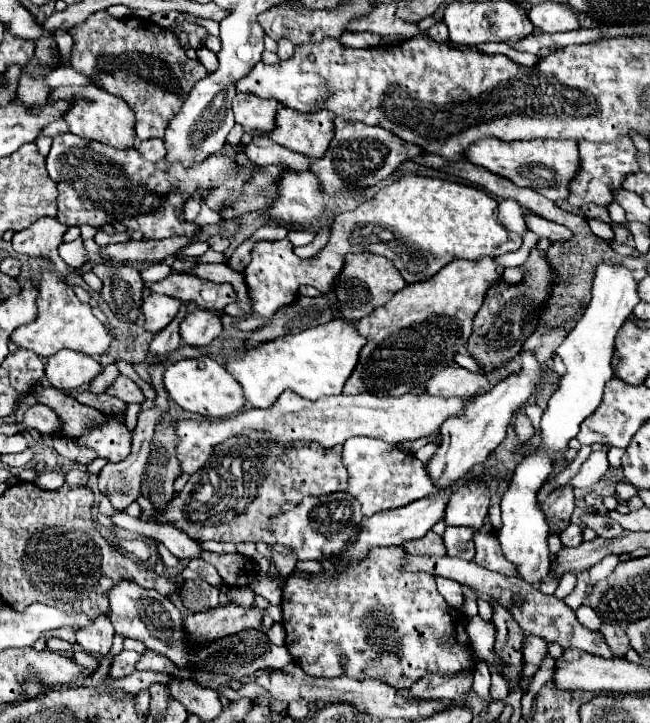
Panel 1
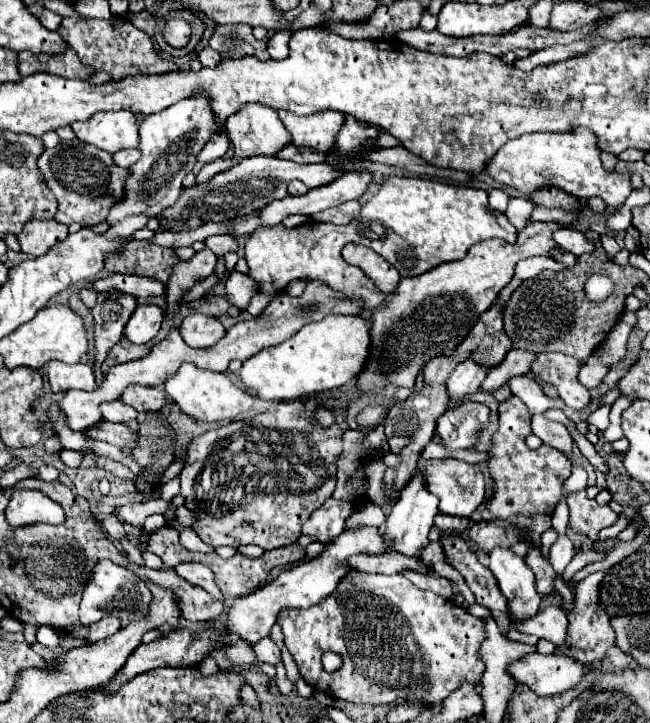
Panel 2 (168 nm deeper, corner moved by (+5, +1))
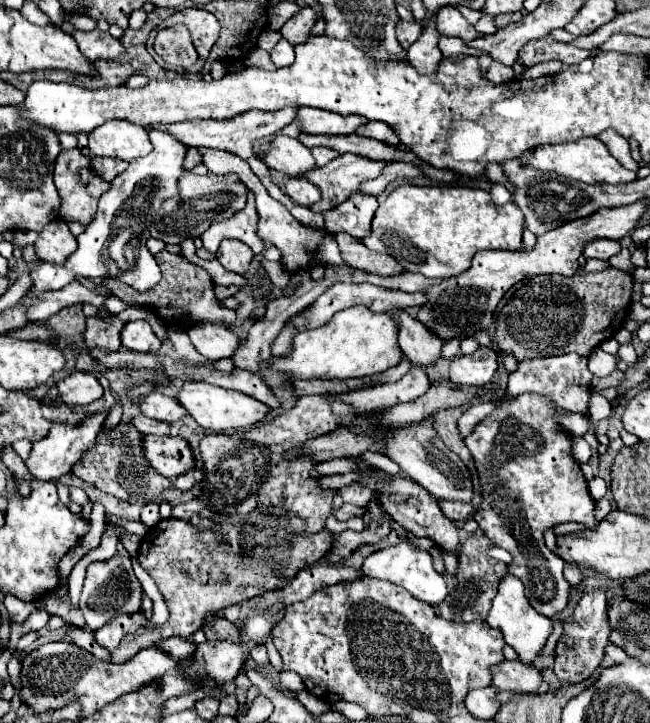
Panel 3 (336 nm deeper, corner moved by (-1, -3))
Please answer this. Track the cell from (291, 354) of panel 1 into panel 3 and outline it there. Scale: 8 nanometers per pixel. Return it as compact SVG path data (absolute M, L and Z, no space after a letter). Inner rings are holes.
M356 304L332 316L332 320L320 328L304 330L294 338L294 348L288 358L272 358L260 366L260 376L272 390L280 390L294 380L310 378L362 378L386 372L402 360L398 346L398 326L388 312L372 312L368 306Z

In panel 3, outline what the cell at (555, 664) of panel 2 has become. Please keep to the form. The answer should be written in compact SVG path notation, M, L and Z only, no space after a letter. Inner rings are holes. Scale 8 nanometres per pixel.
M504 660L492 666L492 686L518 694L534 694L544 684L542 674L534 666L524 666L518 660Z

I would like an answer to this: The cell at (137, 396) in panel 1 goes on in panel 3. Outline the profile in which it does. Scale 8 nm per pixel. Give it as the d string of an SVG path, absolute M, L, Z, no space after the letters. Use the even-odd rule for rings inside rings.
M152 392L148 394L142 404L142 414L148 416L148 418L156 418L156 420L162 420L162 422L178 422L182 420L188 412L184 410L184 406L180 406L180 402L172 396L164 396L164 394L158 394L158 392Z

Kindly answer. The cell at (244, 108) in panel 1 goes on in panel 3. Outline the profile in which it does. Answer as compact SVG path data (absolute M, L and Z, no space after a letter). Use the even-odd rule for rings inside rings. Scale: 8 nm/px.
M278 134L272 140L268 154L260 154L260 156L268 168L288 176L302 176L308 170L316 168L310 148L300 144L296 138L288 138L282 134Z

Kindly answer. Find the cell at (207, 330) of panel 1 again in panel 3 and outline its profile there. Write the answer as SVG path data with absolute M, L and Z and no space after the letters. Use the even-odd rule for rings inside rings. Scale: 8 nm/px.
M200 322L196 326L190 326L188 336L194 348L208 360L230 358L240 346L240 338L224 324Z

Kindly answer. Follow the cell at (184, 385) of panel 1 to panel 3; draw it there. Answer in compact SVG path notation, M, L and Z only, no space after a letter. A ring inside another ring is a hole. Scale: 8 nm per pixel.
M184 382L178 392L178 400L202 428L214 430L214 432L228 432L228 430L236 430L236 428L254 426L254 424L262 422L270 412L270 408L266 404L258 402L252 396L244 396L242 392L226 390L220 386L206 384L206 382Z

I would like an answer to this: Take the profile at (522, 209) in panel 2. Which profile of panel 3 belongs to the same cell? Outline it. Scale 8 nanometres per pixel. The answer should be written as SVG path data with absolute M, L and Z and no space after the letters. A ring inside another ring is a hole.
M489 163L488 170L486 170L486 178L490 180L490 182L502 182L510 192L514 192L514 188L510 186L510 182L506 180L506 176L504 176L504 172L502 172L502 167L496 163Z

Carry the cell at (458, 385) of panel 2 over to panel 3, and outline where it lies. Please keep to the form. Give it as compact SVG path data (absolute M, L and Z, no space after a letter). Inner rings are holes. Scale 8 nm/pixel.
M480 346L468 356L456 356L450 362L448 378L456 384L486 386L498 372L498 356L492 348Z

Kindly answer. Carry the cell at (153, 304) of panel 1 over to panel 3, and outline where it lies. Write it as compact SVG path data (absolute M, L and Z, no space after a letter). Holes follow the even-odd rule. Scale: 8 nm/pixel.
M144 320L126 322L124 330L120 332L120 344L122 348L136 352L158 352L162 346L160 340L154 336L150 324Z

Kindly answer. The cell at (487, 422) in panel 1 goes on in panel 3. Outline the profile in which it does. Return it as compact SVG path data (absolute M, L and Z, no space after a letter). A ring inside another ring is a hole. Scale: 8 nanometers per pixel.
M398 542L396 546L392 548L384 548L380 552L374 552L370 554L364 564L362 564L362 570L364 570L364 576L368 578L378 578L378 580L386 580L386 582L392 582L396 586L402 586L404 590L408 590L414 598L420 598L422 602L428 602L432 606L440 604L448 590L446 590L446 582L444 582L444 576L438 574L434 568L432 568L432 558L428 552L424 550L418 550L418 548L412 548L408 542Z

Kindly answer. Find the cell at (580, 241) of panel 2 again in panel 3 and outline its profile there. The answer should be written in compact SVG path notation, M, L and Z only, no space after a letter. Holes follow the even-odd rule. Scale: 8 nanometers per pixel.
M592 240L584 248L586 258L600 258L600 260L610 260L618 252L620 252L618 240Z

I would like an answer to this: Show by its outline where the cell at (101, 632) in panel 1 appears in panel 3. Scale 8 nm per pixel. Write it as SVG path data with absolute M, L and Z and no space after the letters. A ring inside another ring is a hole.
M136 612L136 614L122 614L122 616L116 616L112 618L112 622L108 622L106 626L102 626L100 630L96 630L96 640L100 646L104 646L106 650L116 650L116 646L120 644L120 640L126 636L126 634L132 634L136 632L138 628L146 626L146 618L142 612Z

